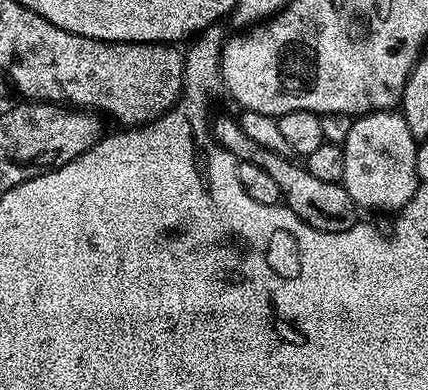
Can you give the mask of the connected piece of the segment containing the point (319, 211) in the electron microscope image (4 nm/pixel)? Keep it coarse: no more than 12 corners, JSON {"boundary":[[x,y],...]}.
{"boundary":[[236,117],[212,119],[215,141],[259,164],[284,205],[323,232],[347,232],[359,208],[340,182],[255,144]]}

